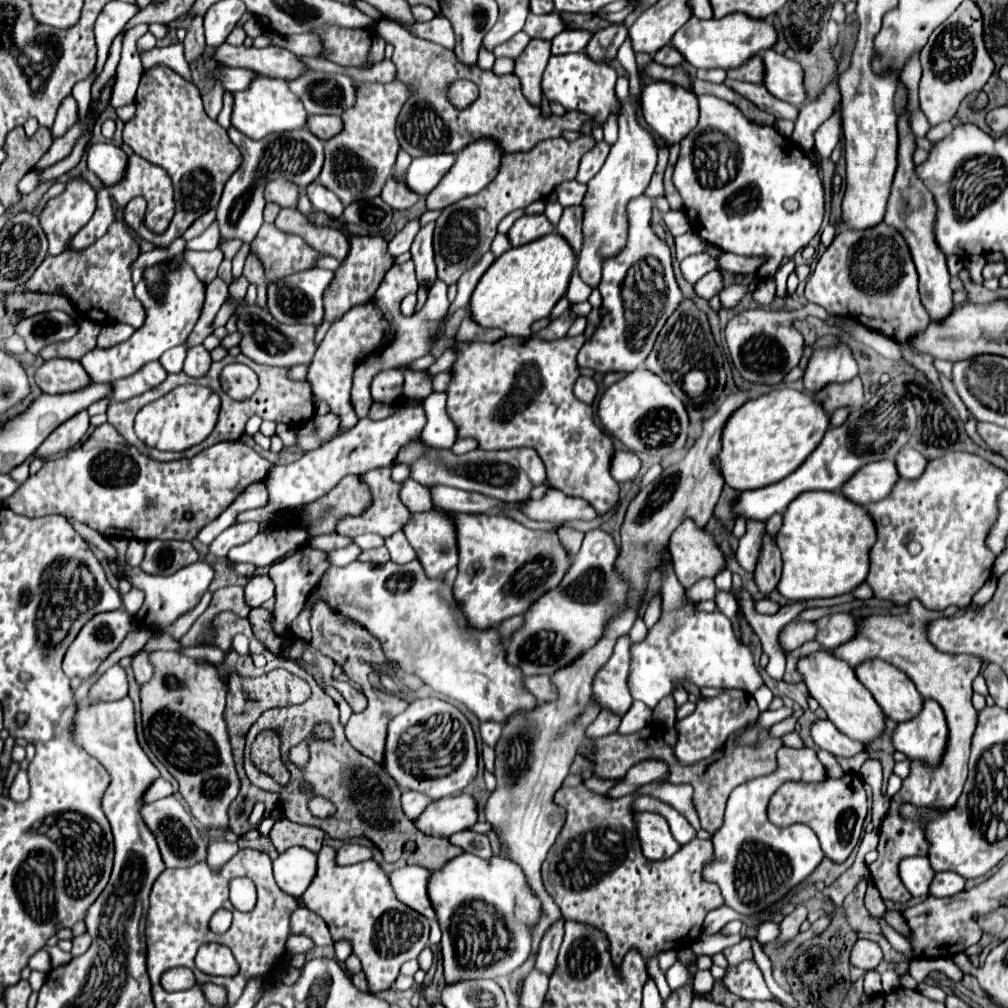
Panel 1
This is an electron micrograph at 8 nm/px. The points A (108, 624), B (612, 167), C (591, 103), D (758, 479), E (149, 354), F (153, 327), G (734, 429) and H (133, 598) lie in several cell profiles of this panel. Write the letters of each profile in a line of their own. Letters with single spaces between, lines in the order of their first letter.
A
B
C
D G
E F
H

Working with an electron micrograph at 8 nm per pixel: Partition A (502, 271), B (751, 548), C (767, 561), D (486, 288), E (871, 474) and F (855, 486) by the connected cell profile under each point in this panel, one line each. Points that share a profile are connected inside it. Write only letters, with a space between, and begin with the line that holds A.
A D
B
C
E F

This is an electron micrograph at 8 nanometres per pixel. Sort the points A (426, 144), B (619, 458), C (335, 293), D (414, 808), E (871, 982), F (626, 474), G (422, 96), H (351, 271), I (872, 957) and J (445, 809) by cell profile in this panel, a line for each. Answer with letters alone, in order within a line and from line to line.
A G
B F
C H
D
E
I
J

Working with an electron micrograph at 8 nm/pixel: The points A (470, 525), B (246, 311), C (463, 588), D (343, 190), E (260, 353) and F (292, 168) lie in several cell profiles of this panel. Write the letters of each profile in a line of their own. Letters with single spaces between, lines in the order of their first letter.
A C
B E
D
F

